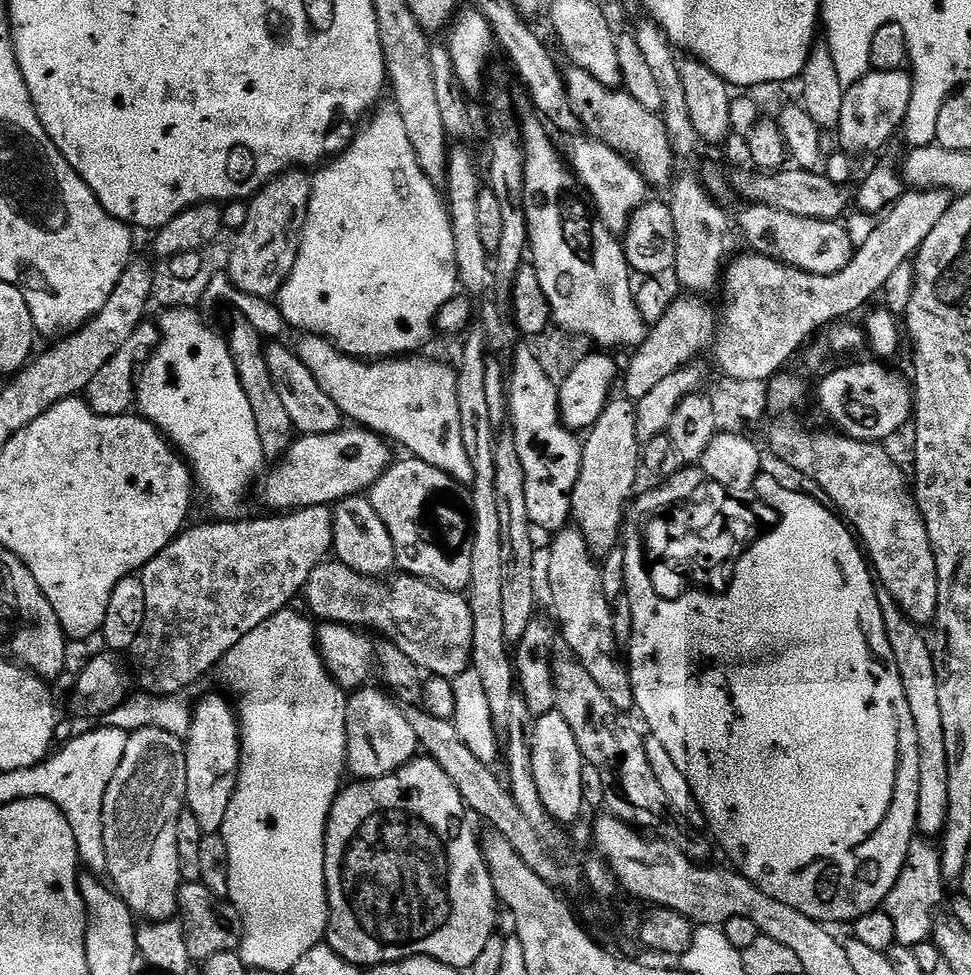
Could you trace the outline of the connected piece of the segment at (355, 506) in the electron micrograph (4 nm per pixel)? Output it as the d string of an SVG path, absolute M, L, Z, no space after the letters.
M367 495L347 496L336 501L332 508L332 552L340 563L363 576L384 578L397 567L394 538L390 538L386 522L378 518L378 510L374 510Z

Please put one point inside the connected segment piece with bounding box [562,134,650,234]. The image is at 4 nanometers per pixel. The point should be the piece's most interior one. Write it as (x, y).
(614, 187)

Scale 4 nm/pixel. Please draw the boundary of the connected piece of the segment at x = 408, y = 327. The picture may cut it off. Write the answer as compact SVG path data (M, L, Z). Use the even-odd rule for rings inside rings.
M395 103L386 104L377 107L367 117L366 123L353 135L350 143L341 151L345 152L337 160L329 159L319 169L321 172L312 176L310 206L306 214L304 233L300 235L298 258L294 262L294 270L290 270L290 278L278 293L278 307L284 316L285 325L292 327L293 324L294 327L301 328L299 331L304 334L326 336L345 356L357 358L395 358L419 353L423 349L420 347L434 336L438 310L442 310L442 306L446 306L446 302L450 302L450 298L458 294L460 284L460 271L454 258L454 230L448 217L445 197L441 189L430 178L426 178L422 166L418 166L418 158L414 154L414 146L410 146L410 137L406 134L402 114L398 114Z

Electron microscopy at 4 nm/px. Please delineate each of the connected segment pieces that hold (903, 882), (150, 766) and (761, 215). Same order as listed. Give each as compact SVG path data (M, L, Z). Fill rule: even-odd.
M915 836L907 848L907 858L901 868L894 888L885 898L882 908L892 920L895 941L904 947L927 943L931 939L934 919L932 908L936 907L944 896L945 881L941 874L939 849L931 839Z
M143 728L129 735L126 754L106 786L102 806L102 826L106 838L107 877L134 917L144 922L171 920L180 906L180 859L178 858L178 818L186 810L185 741L161 728Z
M749 203L740 212L740 232L747 247L759 256L775 255L783 264L809 272L815 276L838 274L850 262L854 251L854 240L843 228L843 223L835 220L815 220L802 218L789 212L779 212L765 204Z

